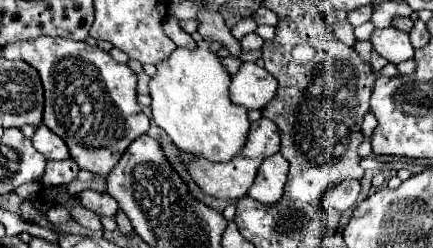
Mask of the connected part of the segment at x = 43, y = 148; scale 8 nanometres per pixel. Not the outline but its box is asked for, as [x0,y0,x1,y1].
[32,125,70,159]

